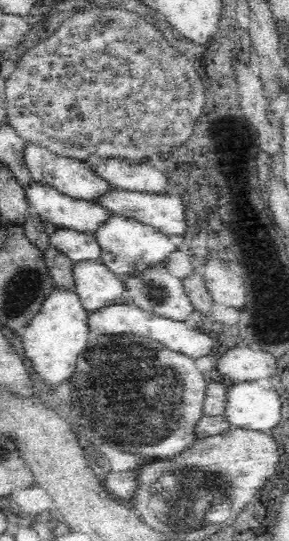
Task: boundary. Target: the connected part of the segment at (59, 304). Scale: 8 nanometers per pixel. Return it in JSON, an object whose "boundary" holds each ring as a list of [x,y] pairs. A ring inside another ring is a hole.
{"boundary":[[[59,287],[49,291],[49,296],[28,322],[22,336],[25,356],[31,359],[37,379],[45,381],[49,388],[66,384],[76,369],[78,356],[87,348],[90,312],[81,303],[73,287]]]}

